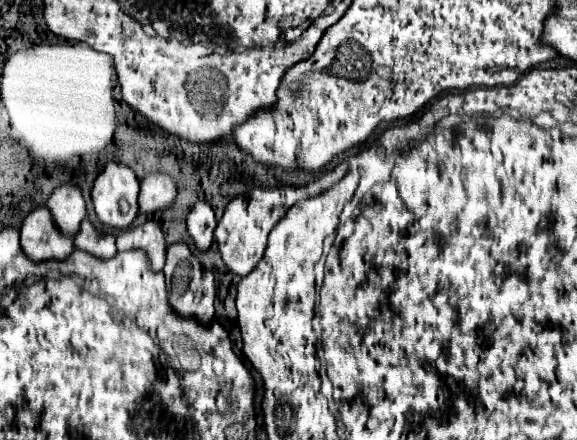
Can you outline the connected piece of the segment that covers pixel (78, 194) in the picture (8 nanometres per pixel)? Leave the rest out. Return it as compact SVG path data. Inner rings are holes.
M62 184L48 198L46 206L52 212L56 226L64 234L76 234L80 230L80 222L86 218L86 202L82 190L78 186Z

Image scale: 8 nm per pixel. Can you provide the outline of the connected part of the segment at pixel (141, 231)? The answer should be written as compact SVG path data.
M148 220L142 226L134 226L134 228L124 230L122 234L118 234L116 244L118 244L118 250L144 248L148 252L150 268L154 272L164 268L168 242L166 242L166 234L162 232L162 228L154 220Z

